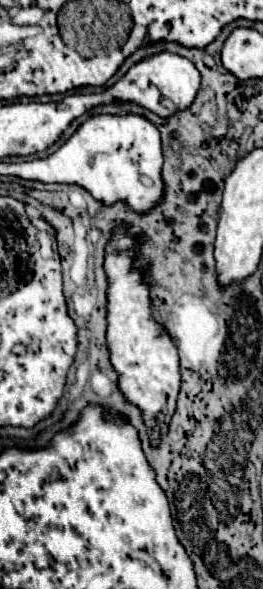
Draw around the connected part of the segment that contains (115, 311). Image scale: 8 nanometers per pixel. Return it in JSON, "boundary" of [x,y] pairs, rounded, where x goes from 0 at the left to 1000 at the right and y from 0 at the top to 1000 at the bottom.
{"boundary":[[[471,384],[441,387],[418,414],[403,418],[403,465],[411,465],[411,591],[426,621],[449,632],[449,655],[479,676],[525,686],[548,699],[548,716],[570,727],[586,747],[639,730],[662,703],[677,662],[684,662],[684,625],[669,587],[570,537],[570,492],[540,475],[540,458],[502,458],[494,448],[517,435],[502,428],[502,404],[471,394]]]}

